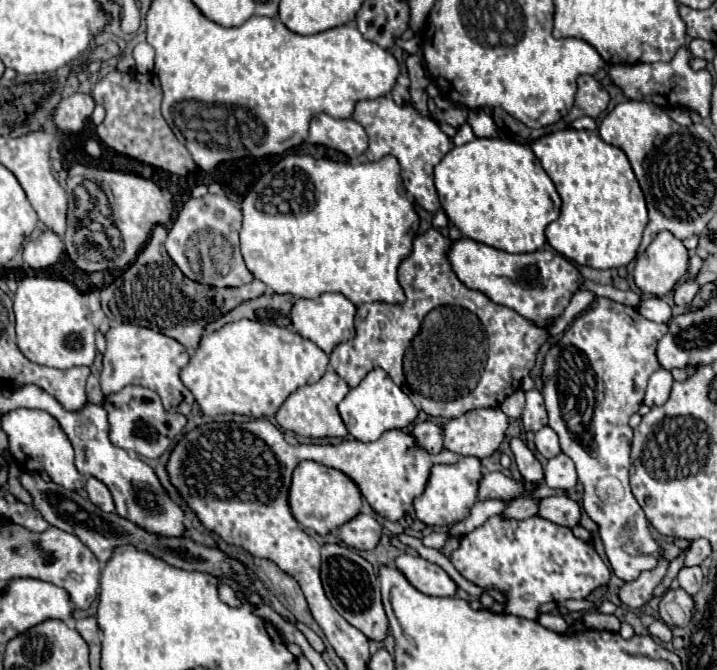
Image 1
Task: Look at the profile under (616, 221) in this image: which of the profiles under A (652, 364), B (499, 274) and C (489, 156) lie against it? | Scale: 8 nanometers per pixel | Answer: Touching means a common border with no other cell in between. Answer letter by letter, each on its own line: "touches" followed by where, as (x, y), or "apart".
A: apart
B: touches (561, 254)
C: touches (555, 191)

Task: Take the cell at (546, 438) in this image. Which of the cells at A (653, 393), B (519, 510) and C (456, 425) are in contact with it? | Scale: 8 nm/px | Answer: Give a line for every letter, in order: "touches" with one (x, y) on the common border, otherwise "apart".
A: apart
B: apart
C: apart

